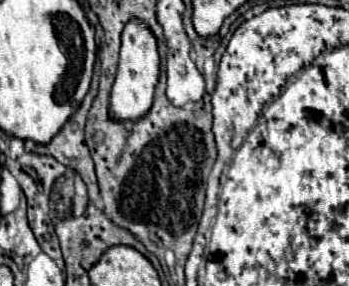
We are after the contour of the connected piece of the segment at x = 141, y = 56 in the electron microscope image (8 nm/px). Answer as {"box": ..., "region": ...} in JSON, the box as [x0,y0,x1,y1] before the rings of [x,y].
{"box":[111,17,159,121],"region":[[[131,17],[121,33],[121,53],[119,53],[119,71],[111,91],[111,117],[123,121],[135,121],[151,109],[155,85],[159,81],[159,53],[157,39],[151,29],[139,19]]]}

